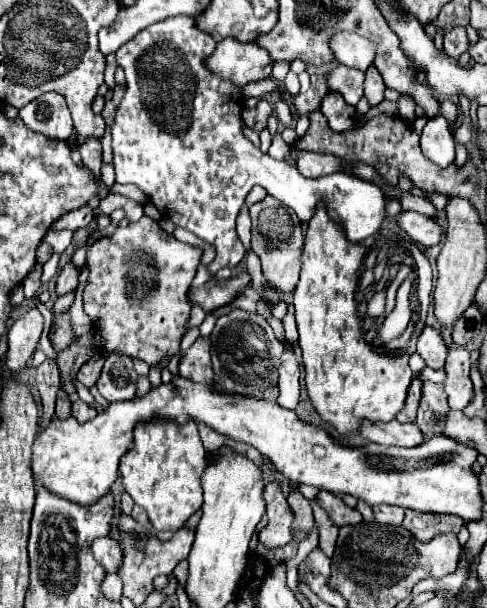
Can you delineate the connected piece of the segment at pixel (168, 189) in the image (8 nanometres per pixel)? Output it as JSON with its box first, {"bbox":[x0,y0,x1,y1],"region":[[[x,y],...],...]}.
{"bbox":[112,16,386,276],"region":[[[174,16],[156,22],[138,32],[128,44],[118,48],[116,62],[124,68],[126,92],[112,124],[116,182],[136,184],[150,198],[160,214],[170,218],[176,226],[186,228],[212,244],[216,248],[216,258],[206,266],[210,276],[214,276],[220,268],[234,268],[246,254],[246,248],[236,234],[236,216],[254,184],[264,184],[264,188],[268,188],[268,194],[290,206],[298,214],[302,224],[308,224],[318,204],[324,202],[332,222],[342,224],[348,242],[362,242],[364,238],[376,234],[384,220],[386,208],[386,198],[376,184],[344,172],[320,178],[304,178],[298,168],[290,166],[288,162],[278,162],[268,154],[262,154],[244,136],[240,118],[240,112],[244,108],[242,90],[238,86],[232,86],[232,82],[226,82],[224,78],[216,78],[216,74],[212,74],[204,66],[204,60],[208,58],[208,54],[212,54],[214,48],[216,40],[210,34],[198,30],[196,20],[190,16]]]}

